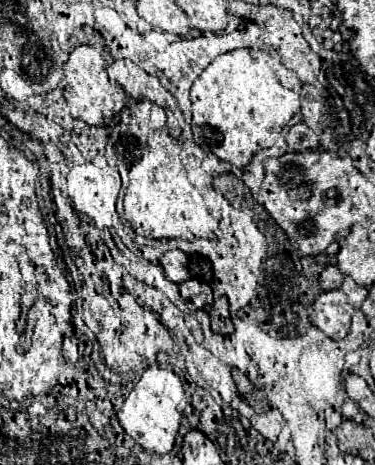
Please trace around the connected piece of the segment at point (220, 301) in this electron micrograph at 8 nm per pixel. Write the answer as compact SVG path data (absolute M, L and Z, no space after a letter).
M219 296L211 310L209 310L209 318L211 318L211 330L215 334L231 334L233 332L233 322L229 316L229 302L225 296Z

